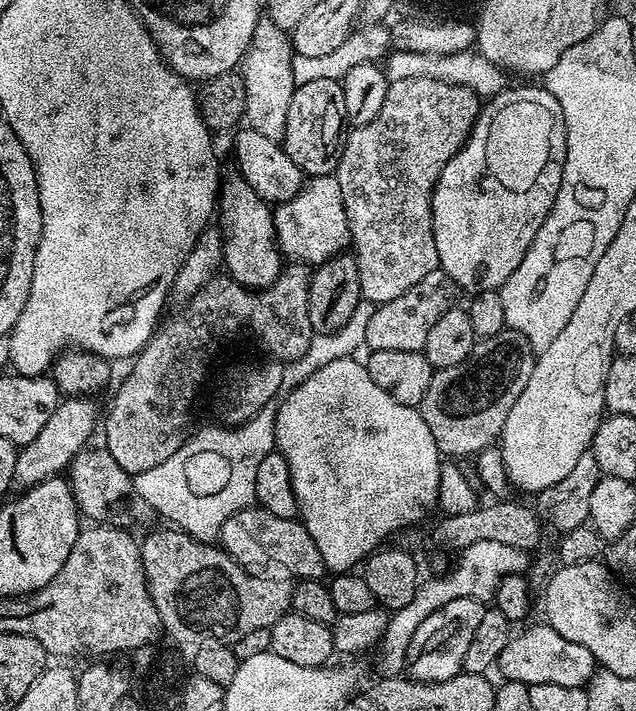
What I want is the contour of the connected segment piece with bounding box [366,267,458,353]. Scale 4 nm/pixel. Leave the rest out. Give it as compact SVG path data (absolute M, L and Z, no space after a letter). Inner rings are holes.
M435 268L426 278L414 282L406 294L398 294L398 298L390 298L390 302L377 304L366 329L366 348L369 353L378 350L410 350L423 352L426 337L430 329L438 323L438 318L446 314L456 303L458 289L454 278L446 274L441 268Z

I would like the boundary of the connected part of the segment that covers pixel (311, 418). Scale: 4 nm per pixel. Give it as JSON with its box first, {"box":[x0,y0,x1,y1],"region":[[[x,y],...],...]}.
{"box":[275,358,442,574],"region":[[[349,358],[326,362],[326,366],[314,370],[314,374],[310,374],[310,378],[295,385],[289,391],[292,393],[288,397],[285,395],[276,408],[275,451],[281,452],[290,466],[290,482],[294,486],[298,519],[310,534],[310,538],[314,538],[314,546],[318,546],[318,554],[322,554],[325,569],[332,574],[351,573],[355,569],[352,567],[356,563],[357,567],[361,562],[367,560],[373,552],[377,551],[381,545],[391,541],[388,539],[395,532],[400,532],[403,528],[412,528],[415,524],[422,523],[432,511],[435,513],[440,498],[442,453],[438,450],[438,446],[434,442],[434,434],[430,434],[430,426],[426,426],[419,407],[398,402],[398,398],[390,398],[390,394],[386,394],[386,390],[382,390],[382,386],[378,386],[374,382],[374,378],[370,378],[367,367],[361,361],[359,364],[358,361],[359,359]]]}

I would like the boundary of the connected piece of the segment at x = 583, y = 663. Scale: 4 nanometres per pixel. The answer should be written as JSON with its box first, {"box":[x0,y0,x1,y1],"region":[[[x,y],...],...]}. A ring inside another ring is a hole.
{"box":[498,622,598,688],"region":[[[547,622],[529,623],[525,632],[517,631],[512,641],[502,650],[498,661],[501,677],[523,684],[550,682],[550,686],[574,686],[584,688],[598,671],[597,660],[586,646],[564,638],[558,630]]]}

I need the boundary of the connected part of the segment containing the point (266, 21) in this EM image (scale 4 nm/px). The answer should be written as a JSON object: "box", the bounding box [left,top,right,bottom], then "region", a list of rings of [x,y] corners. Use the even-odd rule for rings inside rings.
{"box":[240,16,297,141],"region":[[[262,16],[254,28],[240,73],[246,88],[245,121],[271,140],[283,141],[284,138],[287,111],[297,85],[293,77],[293,55],[289,31],[274,23],[271,17]]]}

